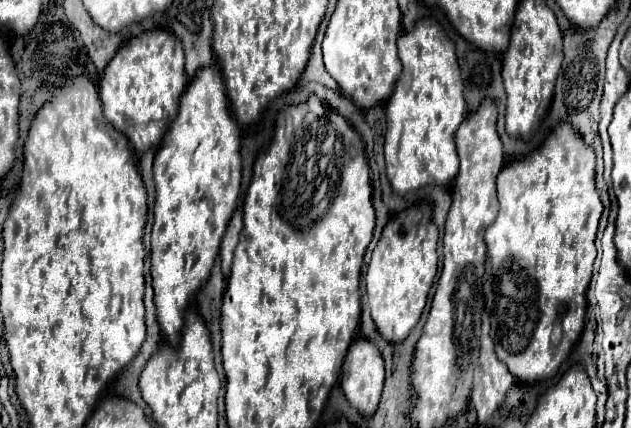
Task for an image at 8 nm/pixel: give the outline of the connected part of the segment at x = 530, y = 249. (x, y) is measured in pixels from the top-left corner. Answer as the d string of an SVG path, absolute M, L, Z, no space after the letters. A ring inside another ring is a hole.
M563 122L537 150L511 160L501 168L501 174L497 176L497 196L499 216L485 230L485 312L491 318L491 338L495 342L497 358L519 382L539 382L557 372L583 330L587 308L585 294L597 254L595 236L603 214L603 206L595 190L595 152L583 142L579 132L569 126L569 122ZM555 326L563 332L557 346L551 344L551 332Z

